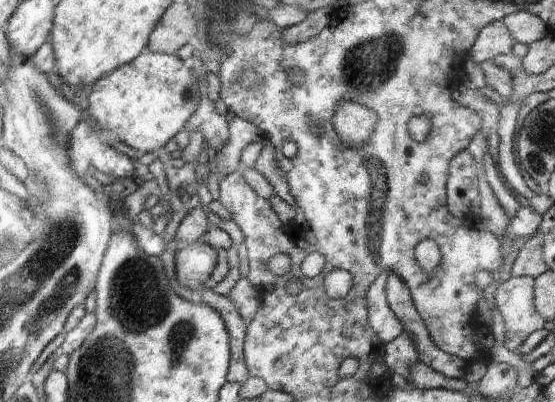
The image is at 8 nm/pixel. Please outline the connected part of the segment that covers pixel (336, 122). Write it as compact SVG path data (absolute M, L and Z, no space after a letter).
M340 101L332 117L332 125L344 147L360 151L370 143L378 125L378 117L368 107L358 105L358 101Z

